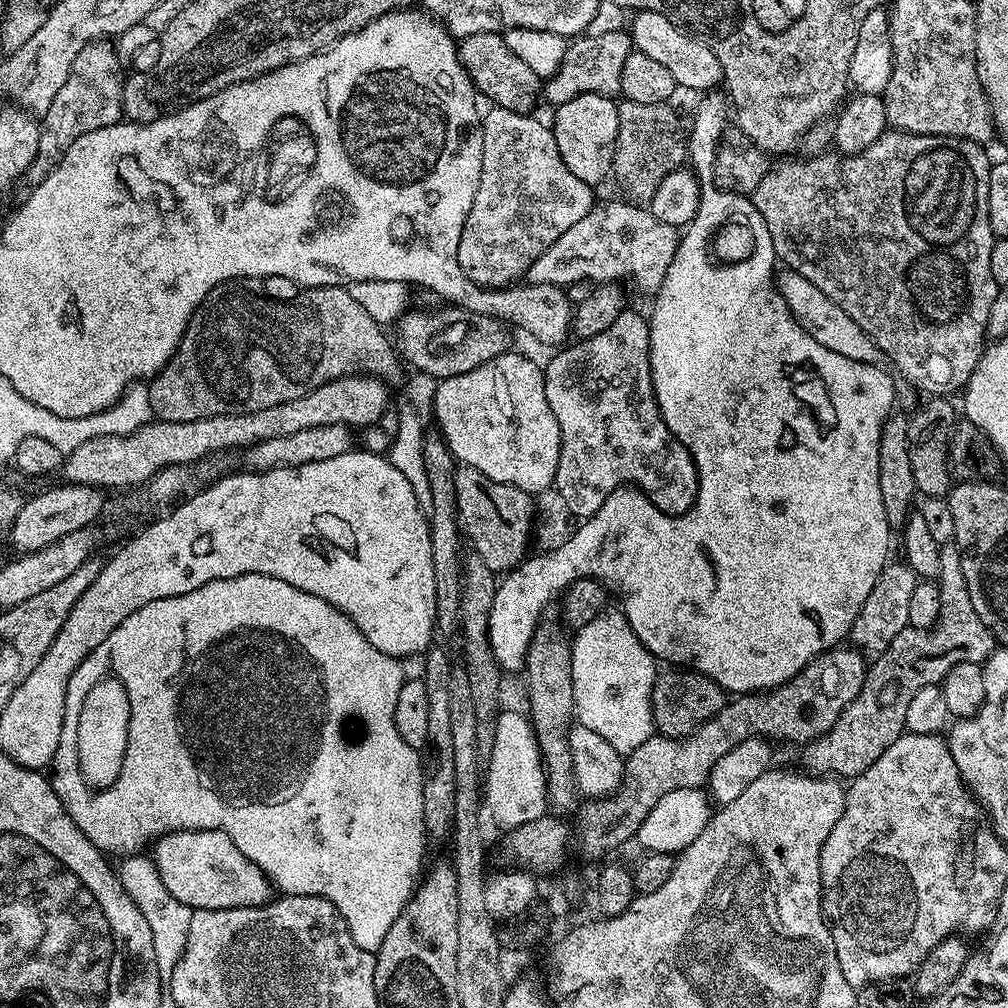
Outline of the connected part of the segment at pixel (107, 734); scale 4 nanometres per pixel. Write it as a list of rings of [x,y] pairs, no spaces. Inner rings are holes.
[[[104,679],[92,687],[80,704],[79,722],[76,725],[76,753],[79,756],[79,772],[88,787],[88,800],[96,800],[101,787],[100,774],[106,782],[119,775],[125,758],[129,738],[129,696],[120,680]]]

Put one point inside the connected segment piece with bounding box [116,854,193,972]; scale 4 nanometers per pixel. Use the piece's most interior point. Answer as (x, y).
(169, 920)

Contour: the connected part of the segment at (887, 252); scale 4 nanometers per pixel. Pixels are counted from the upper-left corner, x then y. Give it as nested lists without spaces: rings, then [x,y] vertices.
[[[885,130],[879,138],[868,148],[863,149],[856,155],[845,155],[840,161],[841,164],[836,164],[836,160],[832,156],[812,156],[809,160],[788,160],[792,158],[780,158],[775,161],[776,164],[765,171],[764,176],[758,182],[758,186],[750,194],[752,205],[758,210],[758,214],[762,214],[762,222],[766,226],[766,230],[770,232],[770,242],[776,251],[777,261],[781,265],[787,266],[791,271],[802,274],[802,278],[806,278],[806,282],[814,282],[814,286],[818,286],[818,290],[822,290],[822,294],[826,294],[826,298],[830,298],[830,302],[834,302],[846,312],[850,314],[850,318],[854,318],[854,322],[858,322],[858,326],[867,334],[872,341],[876,343],[877,349],[881,353],[888,355],[888,360],[913,384],[916,388],[921,388],[922,391],[928,392],[932,398],[948,398],[953,394],[959,393],[961,389],[967,385],[968,379],[971,378],[972,372],[976,369],[977,362],[980,361],[982,351],[986,346],[986,333],[988,330],[988,319],[990,318],[990,310],[994,306],[994,298],[998,291],[998,286],[994,282],[994,278],[990,274],[990,250],[992,249],[992,241],[994,239],[990,230],[990,218],[988,217],[988,207],[986,206],[986,194],[990,194],[990,170],[993,166],[993,161],[988,160],[988,156],[984,153],[985,149],[979,144],[975,144],[972,140],[958,140],[954,136],[919,136],[913,132],[902,132],[899,130]]]

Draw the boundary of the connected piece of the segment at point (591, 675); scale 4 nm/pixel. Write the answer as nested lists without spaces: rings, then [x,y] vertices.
[[[604,610],[600,615],[591,617],[585,623],[588,625],[577,634],[576,640],[574,638],[571,641],[574,716],[582,726],[586,726],[586,730],[594,730],[594,734],[606,738],[606,742],[610,742],[616,752],[627,754],[654,735],[652,687],[658,675],[658,667],[652,653],[646,651],[644,643],[634,634],[623,611],[612,611]]]

